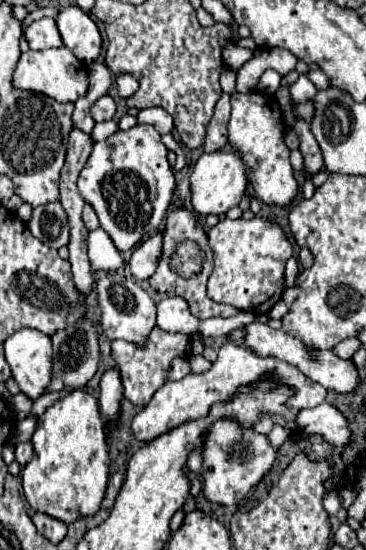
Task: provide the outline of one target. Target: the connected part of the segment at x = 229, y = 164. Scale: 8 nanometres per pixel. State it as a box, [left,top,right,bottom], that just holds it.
[191,153,247,215]

